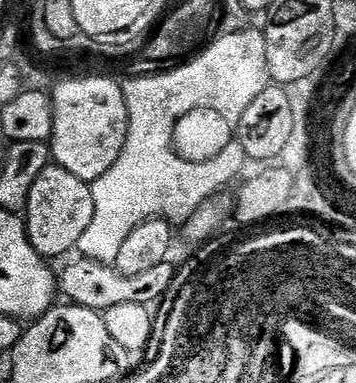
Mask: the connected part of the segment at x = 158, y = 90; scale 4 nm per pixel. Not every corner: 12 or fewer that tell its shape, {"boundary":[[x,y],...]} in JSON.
{"boundary":[[256,28],[125,81],[128,139],[79,253],[234,181],[269,84]]}

